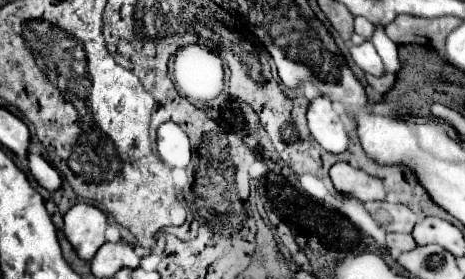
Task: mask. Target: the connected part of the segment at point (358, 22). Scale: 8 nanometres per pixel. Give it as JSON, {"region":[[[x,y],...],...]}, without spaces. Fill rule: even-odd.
{"region":[[[358,16],[354,20],[354,31],[355,33],[363,36],[366,40],[371,38],[371,33],[374,29],[374,25],[365,19],[364,17]]]}

